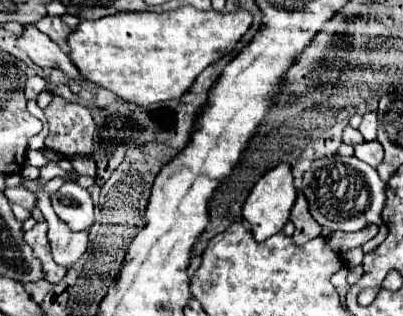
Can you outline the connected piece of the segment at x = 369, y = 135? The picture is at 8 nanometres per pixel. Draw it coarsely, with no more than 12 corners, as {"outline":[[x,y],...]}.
{"outline":[[376,113],[362,117],[358,131],[364,141],[376,141]]}

